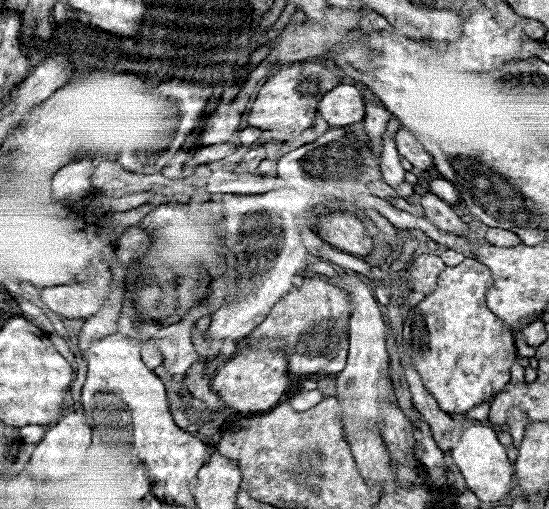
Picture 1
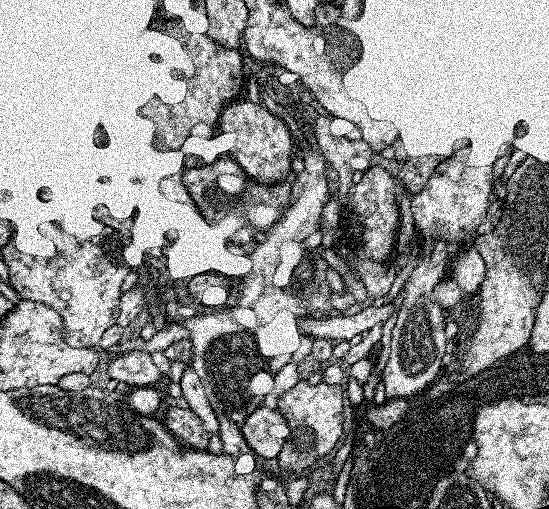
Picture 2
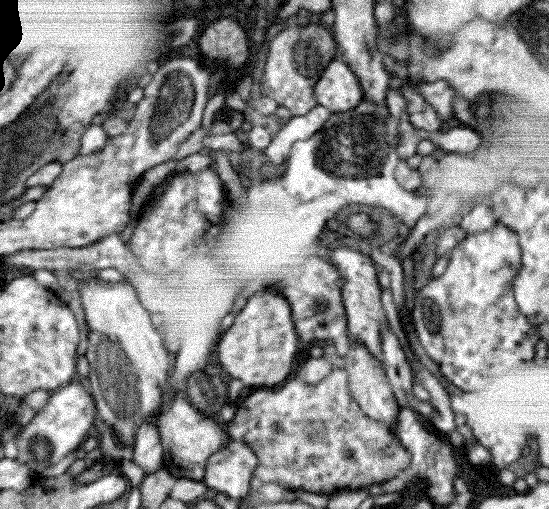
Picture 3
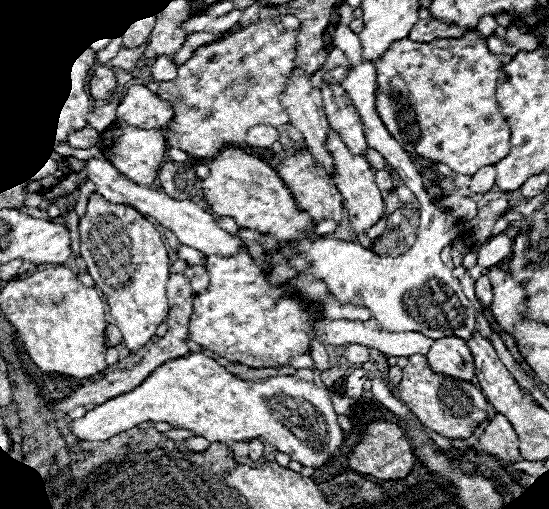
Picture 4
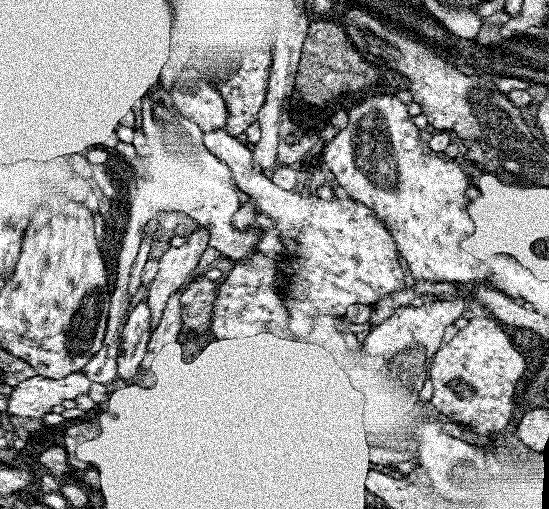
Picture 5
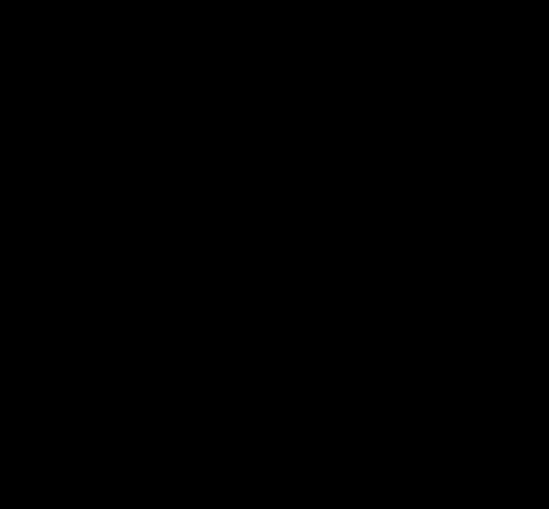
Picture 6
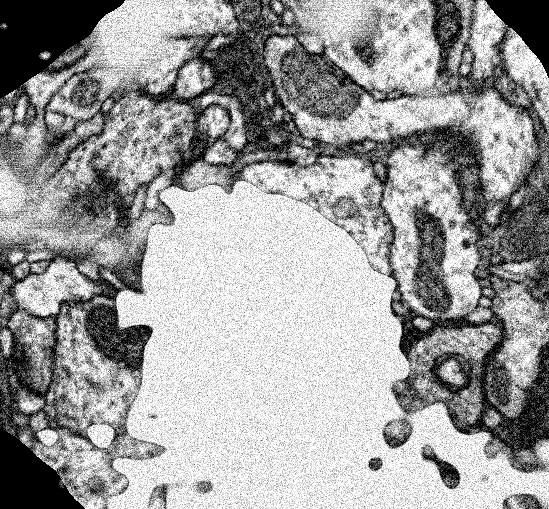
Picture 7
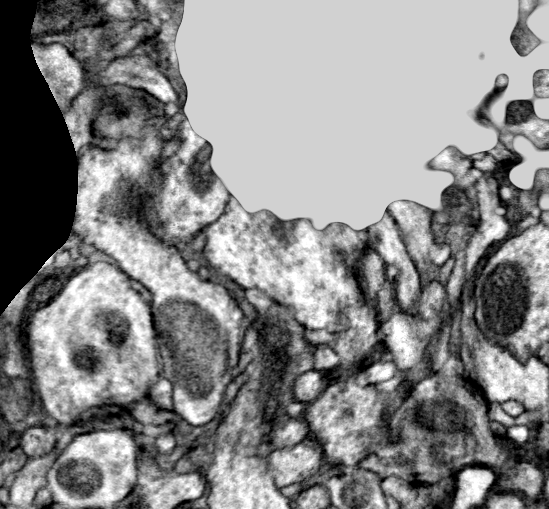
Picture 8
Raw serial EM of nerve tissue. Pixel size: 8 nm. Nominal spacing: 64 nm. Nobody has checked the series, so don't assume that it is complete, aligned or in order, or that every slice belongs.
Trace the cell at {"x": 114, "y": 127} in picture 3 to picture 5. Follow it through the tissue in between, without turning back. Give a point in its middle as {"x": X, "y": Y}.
{"x": 441, "y": 141}

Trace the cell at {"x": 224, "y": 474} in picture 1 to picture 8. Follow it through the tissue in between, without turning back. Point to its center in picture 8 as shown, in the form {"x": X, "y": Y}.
{"x": 292, "y": 465}

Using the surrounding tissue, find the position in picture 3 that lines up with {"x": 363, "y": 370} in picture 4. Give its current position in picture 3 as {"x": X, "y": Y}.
{"x": 251, "y": 124}

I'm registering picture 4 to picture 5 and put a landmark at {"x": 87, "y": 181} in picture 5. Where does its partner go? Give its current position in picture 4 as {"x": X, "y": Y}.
{"x": 481, "y": 192}

